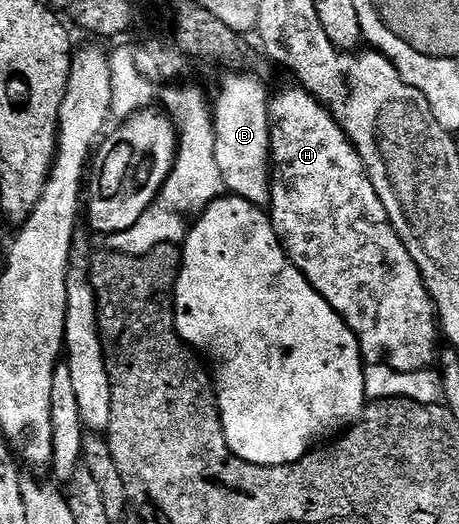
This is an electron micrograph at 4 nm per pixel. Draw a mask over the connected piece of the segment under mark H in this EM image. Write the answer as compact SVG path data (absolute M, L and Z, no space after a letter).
M293 86L294 88L286 88L283 92L278 92L269 97L268 100L268 109L270 116L270 163L272 165L272 171L270 173L270 203L268 205L268 215L270 217L271 224L274 225L274 232L278 236L279 240L282 242L282 247L286 250L286 255L290 257L290 262L295 264L302 271L302 275L306 277L306 281L309 282L310 285L313 286L319 292L323 298L330 303L332 306L332 310L336 315L342 318L342 321L353 330L355 338L358 340L358 345L360 346L360 350L362 351L362 359L365 361L367 365L371 364L386 364L392 370L396 370L397 372L416 372L422 369L429 369L431 367L432 362L436 360L436 352L434 356L434 339L439 339L440 332L436 327L436 309L430 299L430 293L426 291L426 284L422 280L421 274L418 272L417 266L412 262L412 258L408 254L408 250L405 246L400 242L400 238L396 234L396 230L390 224L390 219L388 218L388 214L384 210L384 206L380 202L380 198L376 194L376 190L372 186L372 182L370 181L370 176L366 172L366 167L364 166L364 162L360 158L360 154L358 153L357 148L355 148L354 143L349 140L346 136L346 132L344 129L338 125L337 120L334 119L331 111L326 105L321 104L319 100L316 99L315 96L311 96L309 92L306 91L305 88L301 86Z

